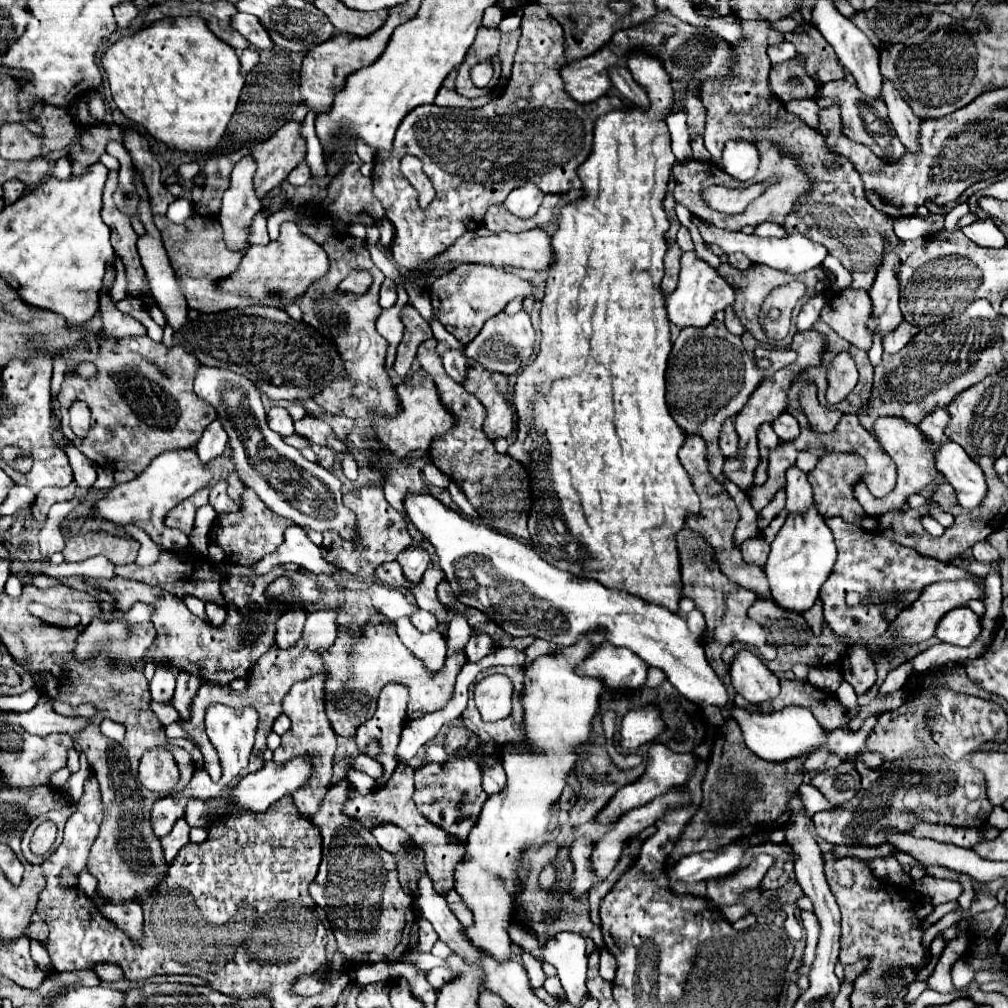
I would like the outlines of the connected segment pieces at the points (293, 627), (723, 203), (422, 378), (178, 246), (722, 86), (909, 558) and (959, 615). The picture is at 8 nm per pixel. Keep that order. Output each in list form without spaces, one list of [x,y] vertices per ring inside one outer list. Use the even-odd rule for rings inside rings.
[[[300,605],[290,607],[278,621],[276,621],[276,645],[280,649],[294,647],[302,635],[302,627],[306,621],[306,611]]]
[[[766,179],[764,183],[754,183],[754,185],[744,187],[744,189],[712,187],[710,191],[704,191],[702,195],[712,209],[718,209],[722,213],[740,213],[746,209],[748,203],[758,199],[768,189],[768,183],[772,183],[772,181]]]
[[[420,369],[420,371],[412,373],[396,389],[400,395],[402,413],[388,421],[384,417],[378,417],[372,421],[372,427],[380,439],[380,445],[384,449],[388,449],[390,453],[394,453],[398,457],[402,457],[402,455],[406,457],[416,449],[428,451],[428,447],[432,445],[432,439],[436,435],[446,435],[448,431],[452,431],[452,427],[456,427],[456,415],[452,411],[448,411],[444,407],[444,403],[440,403],[436,383],[432,383],[432,375],[428,375],[428,371]]]
[[[154,217],[154,223],[158,227],[158,231],[162,233],[162,241],[164,247],[170,255],[170,261],[176,269],[176,273],[186,279],[194,273],[206,273],[210,277],[228,277],[236,271],[236,267],[240,265],[240,259],[244,257],[244,249],[242,251],[232,251],[226,247],[224,237],[222,237],[222,227],[218,225],[218,219],[208,219],[208,217],[192,217],[182,225],[174,225],[170,223],[166,217]]]
[[[754,19],[744,21],[744,35],[746,41],[734,45],[738,53],[736,75],[730,81],[704,81],[704,107],[708,111],[706,117],[706,135],[704,143],[710,151],[710,159],[720,163],[722,145],[730,139],[744,139],[758,143],[762,139],[770,139],[778,143],[782,149],[792,151],[796,159],[806,165],[806,173],[814,175],[814,191],[804,197],[796,211],[786,217],[784,229],[788,233],[798,231],[810,237],[812,241],[822,243],[830,255],[834,255],[844,269],[852,275],[850,289],[864,289],[870,291],[878,265],[884,253],[884,239],[898,243],[899,239],[892,231],[894,221],[888,215],[880,213],[876,207],[870,205],[866,199],[866,189],[860,175],[854,171],[852,163],[842,155],[834,155],[834,151],[824,143],[824,137],[818,131],[806,127],[798,117],[784,109],[784,103],[774,97],[768,87],[768,73],[770,73],[770,59],[766,49],[770,45],[782,43],[784,33],[772,27],[768,19]]]
[[[838,517],[828,519],[828,525],[834,533],[838,559],[834,565],[832,575],[826,579],[824,587],[820,589],[820,599],[824,601],[824,619],[834,629],[836,635],[846,637],[846,643],[852,645],[856,641],[864,643],[874,641],[870,637],[870,611],[884,609],[888,605],[910,605],[920,591],[940,579],[966,579],[970,577],[962,567],[946,565],[930,557],[922,557],[918,551],[898,545],[886,539],[880,533],[864,531],[852,523],[846,523]],[[896,595],[908,595],[908,599],[896,599]]]
[[[956,607],[948,611],[944,619],[938,623],[936,637],[950,645],[968,647],[972,645],[982,633],[982,619],[970,607]]]

